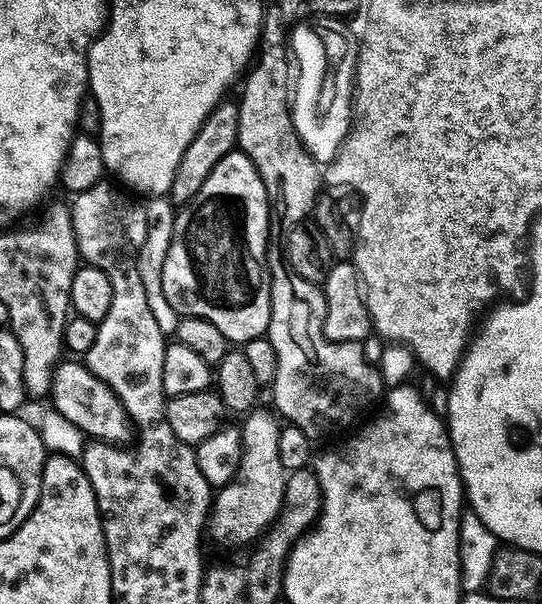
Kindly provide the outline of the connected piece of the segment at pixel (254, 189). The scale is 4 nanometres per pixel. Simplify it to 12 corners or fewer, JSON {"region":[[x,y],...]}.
{"region":[[235,148],[177,210],[163,296],[230,344],[271,320],[269,193]]}

